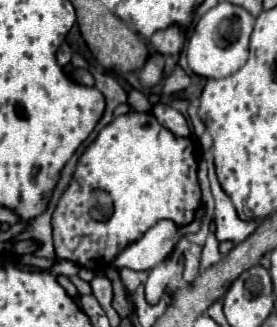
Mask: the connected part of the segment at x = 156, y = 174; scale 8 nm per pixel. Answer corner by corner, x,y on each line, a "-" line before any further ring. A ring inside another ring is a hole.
128,112
124,116
114,118
106,128
102,128
96,140
86,148
86,152
78,160
74,178
68,190
62,194
52,218
56,256
62,260
74,262
80,268
88,268
94,272
104,270
114,262
118,252
122,252
128,244
140,240
140,236
144,236
144,232
152,224
160,220
172,220
178,226
188,226
202,204
200,200
202,200
202,194
200,194
200,182
198,182
196,148
190,142
190,138
174,136
168,128
160,126
150,112
-
96,190
104,190
110,198
108,206
112,206
110,210
112,216
104,214
102,220
90,214
90,202

